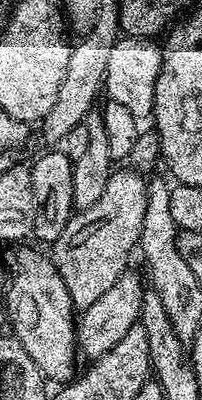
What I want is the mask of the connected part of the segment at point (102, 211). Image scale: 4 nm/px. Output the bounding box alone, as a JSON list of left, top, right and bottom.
[50,168,149,311]

